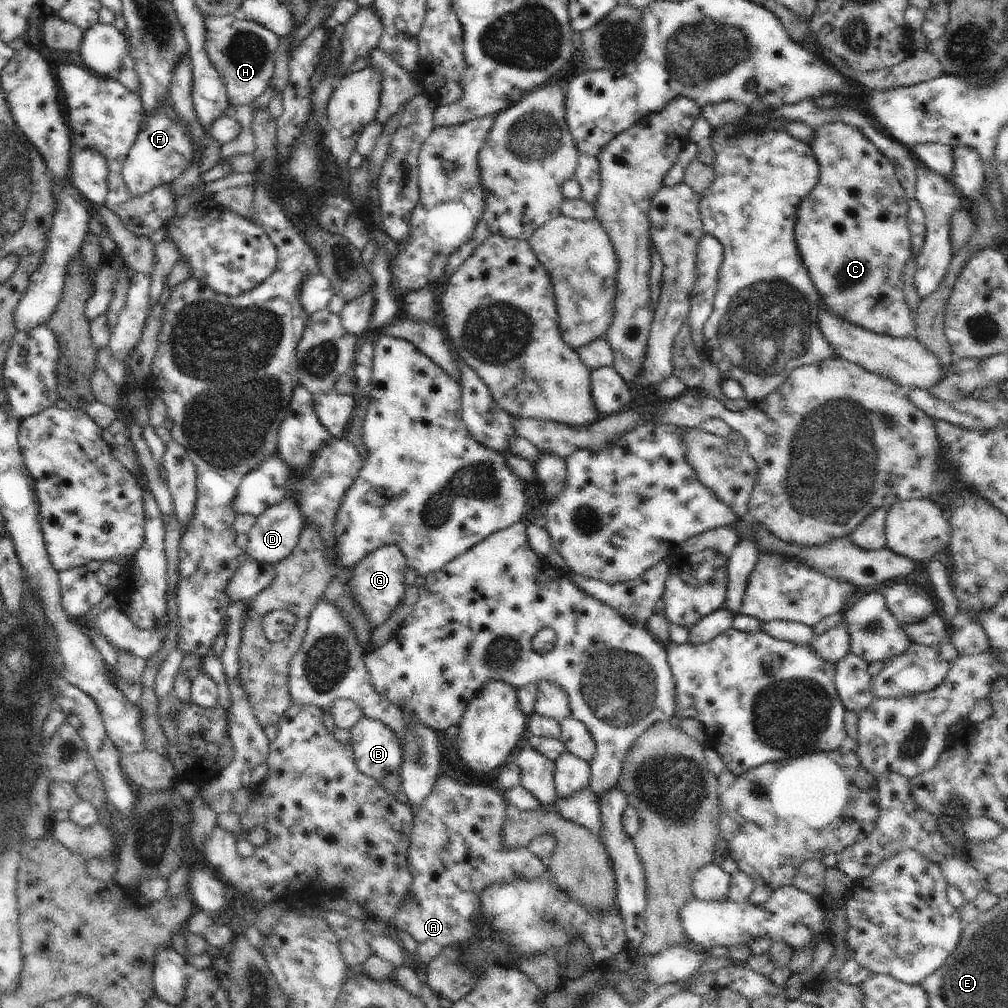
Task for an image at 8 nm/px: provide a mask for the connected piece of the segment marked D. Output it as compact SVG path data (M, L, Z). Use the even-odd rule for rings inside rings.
M282 499L257 516L255 525L250 529L249 539L245 546L250 559L276 566L296 548L300 533L305 527L302 511L296 499Z

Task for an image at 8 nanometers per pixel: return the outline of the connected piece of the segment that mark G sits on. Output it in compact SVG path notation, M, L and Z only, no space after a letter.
M395 544L377 546L374 552L370 552L352 570L347 586L353 592L353 599L365 612L367 623L371 630L382 626L392 613L404 600L404 572L407 563L400 547Z

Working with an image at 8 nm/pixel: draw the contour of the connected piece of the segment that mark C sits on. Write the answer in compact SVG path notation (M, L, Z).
M838 121L835 123L828 122L826 125L817 127L815 135L809 144L819 164L819 179L816 186L810 191L810 194L799 204L797 210L797 221L795 224L795 239L797 242L798 252L801 254L802 262L808 269L810 278L816 287L816 290L823 298L824 304L837 317L843 318L852 324L864 327L881 335L890 335L893 337L910 337L914 336L916 330L915 316L910 315L908 304L904 301L904 281L902 272L906 262L910 260L913 252L911 251L911 232L907 212L909 206L905 198L905 190L895 178L895 168L876 145L864 136L859 128L850 126L848 123Z

